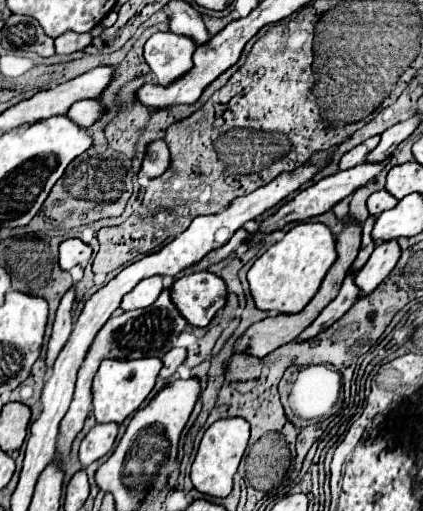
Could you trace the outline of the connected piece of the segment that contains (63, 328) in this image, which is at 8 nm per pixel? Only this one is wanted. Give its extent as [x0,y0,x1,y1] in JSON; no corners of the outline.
[45,289,75,369]

